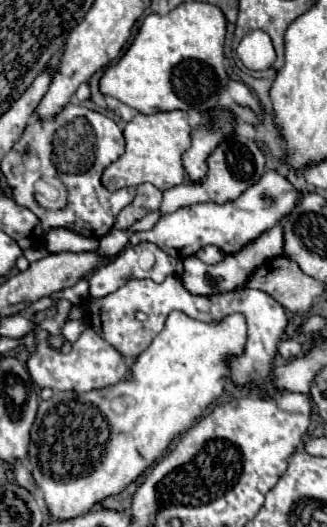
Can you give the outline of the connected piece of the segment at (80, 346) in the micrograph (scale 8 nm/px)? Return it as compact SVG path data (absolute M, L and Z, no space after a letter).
M87 328L77 338L77 342L73 344L69 354L63 354L63 352L57 352L53 348L49 348L47 332L41 330L37 334L37 352L31 354L31 358L27 360L31 380L39 388L75 390L75 392L89 392L89 390L95 390L95 388L111 386L111 384L129 376L129 366L131 366L131 362L125 362L123 356L113 346L109 346L99 334L93 332L93 328Z

